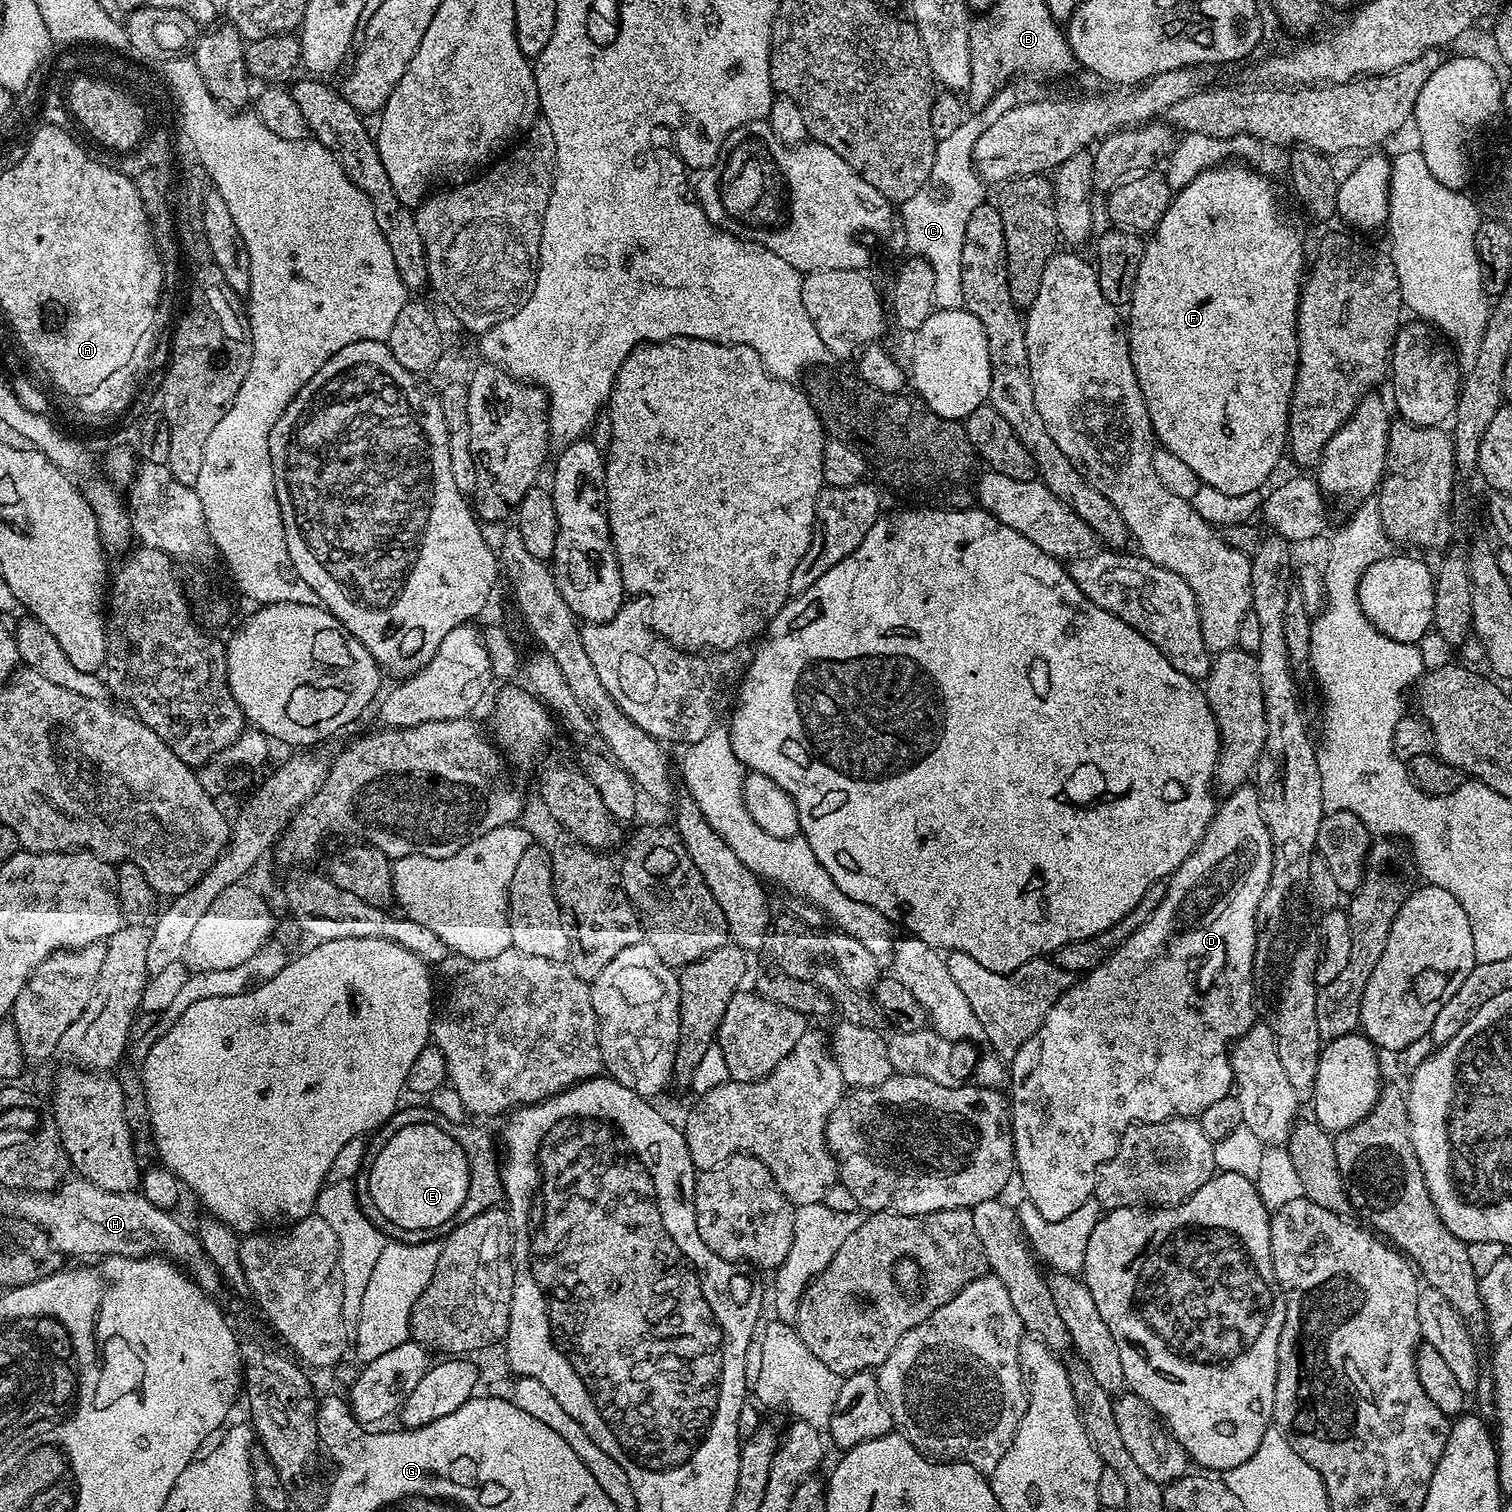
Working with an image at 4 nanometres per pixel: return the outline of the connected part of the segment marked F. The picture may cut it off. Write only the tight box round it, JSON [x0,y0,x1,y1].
[1126,162,1306,495]

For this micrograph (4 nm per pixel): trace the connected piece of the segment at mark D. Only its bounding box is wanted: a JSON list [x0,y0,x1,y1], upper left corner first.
[1010,786,1272,1222]

